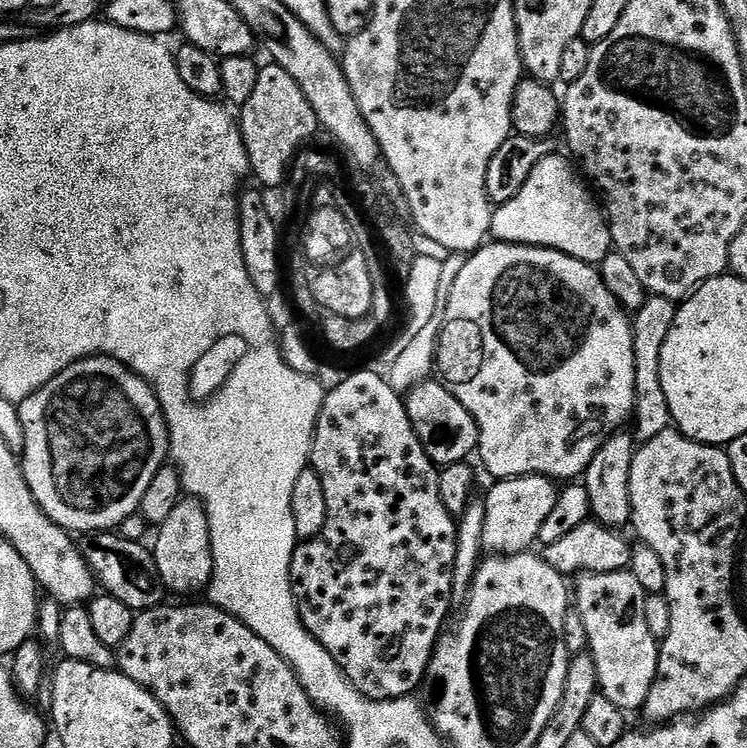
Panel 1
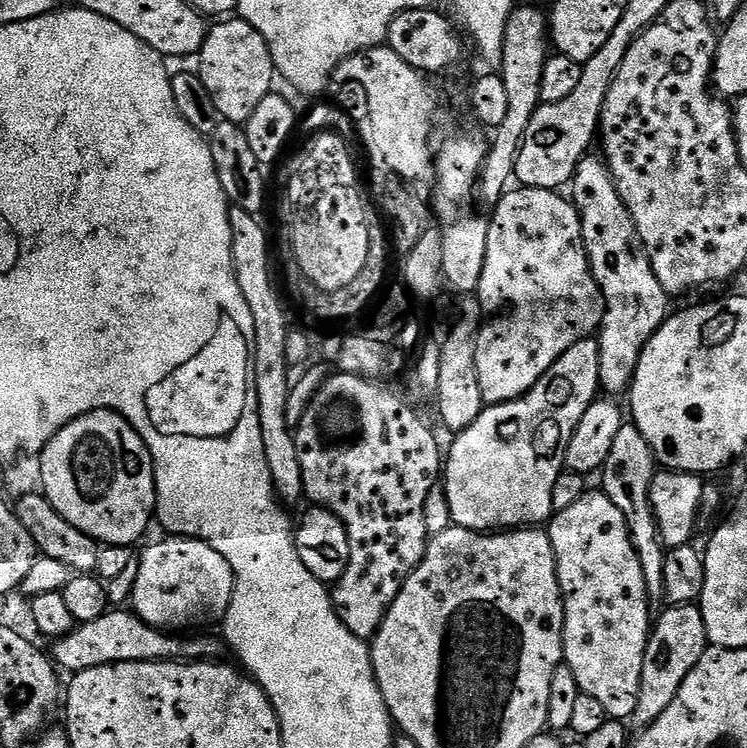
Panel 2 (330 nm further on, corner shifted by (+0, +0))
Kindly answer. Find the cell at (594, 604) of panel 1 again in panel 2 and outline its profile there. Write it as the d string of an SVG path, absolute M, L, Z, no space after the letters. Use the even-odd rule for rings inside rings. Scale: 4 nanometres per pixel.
M585 490L573 504L566 506L566 510L553 515L546 531L554 546L560 593L564 595L563 663L574 670L574 678L583 695L598 698L609 718L627 721L638 706L642 662L654 616L648 613L650 597L646 578L642 578L642 566L630 542L626 518L622 518L622 510L618 510L602 490Z

